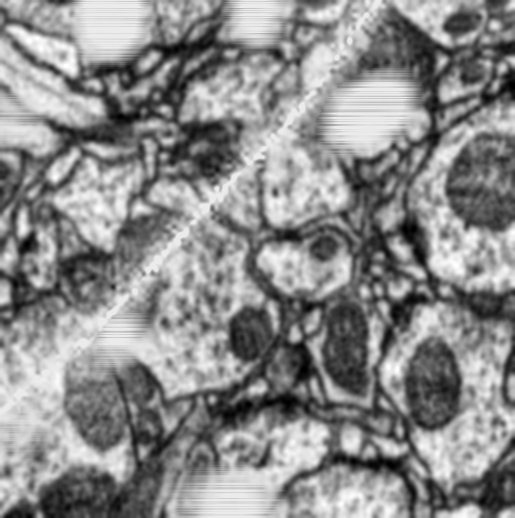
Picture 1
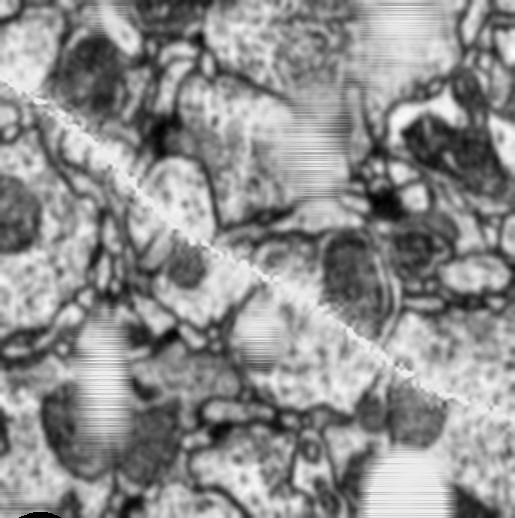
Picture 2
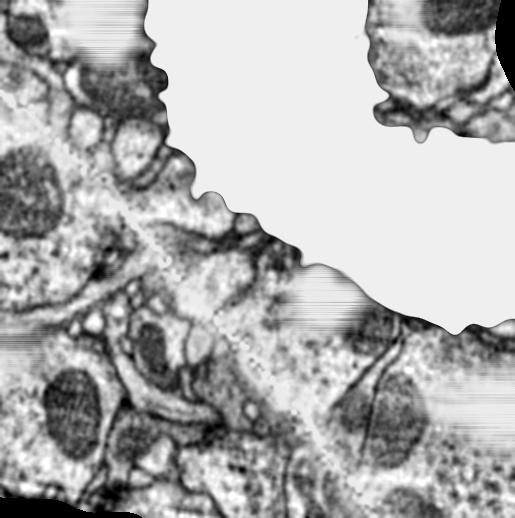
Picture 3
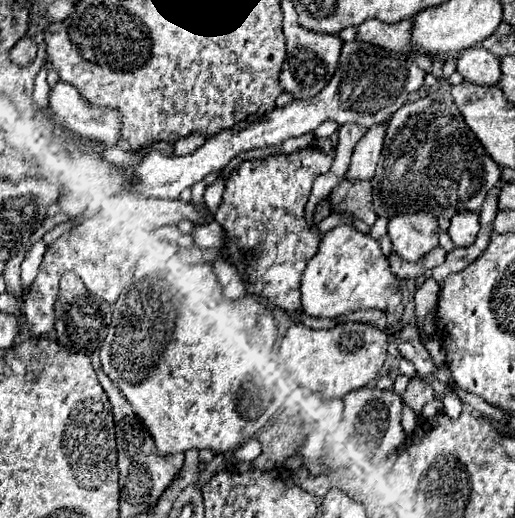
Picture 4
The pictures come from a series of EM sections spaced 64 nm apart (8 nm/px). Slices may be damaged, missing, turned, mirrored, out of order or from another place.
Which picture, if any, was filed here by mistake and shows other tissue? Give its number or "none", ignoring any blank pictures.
none

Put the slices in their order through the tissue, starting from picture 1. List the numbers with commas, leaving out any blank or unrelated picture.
1, 4, 3, 2

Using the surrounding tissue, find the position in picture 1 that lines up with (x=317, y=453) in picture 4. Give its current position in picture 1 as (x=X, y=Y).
(x=320, y=383)

